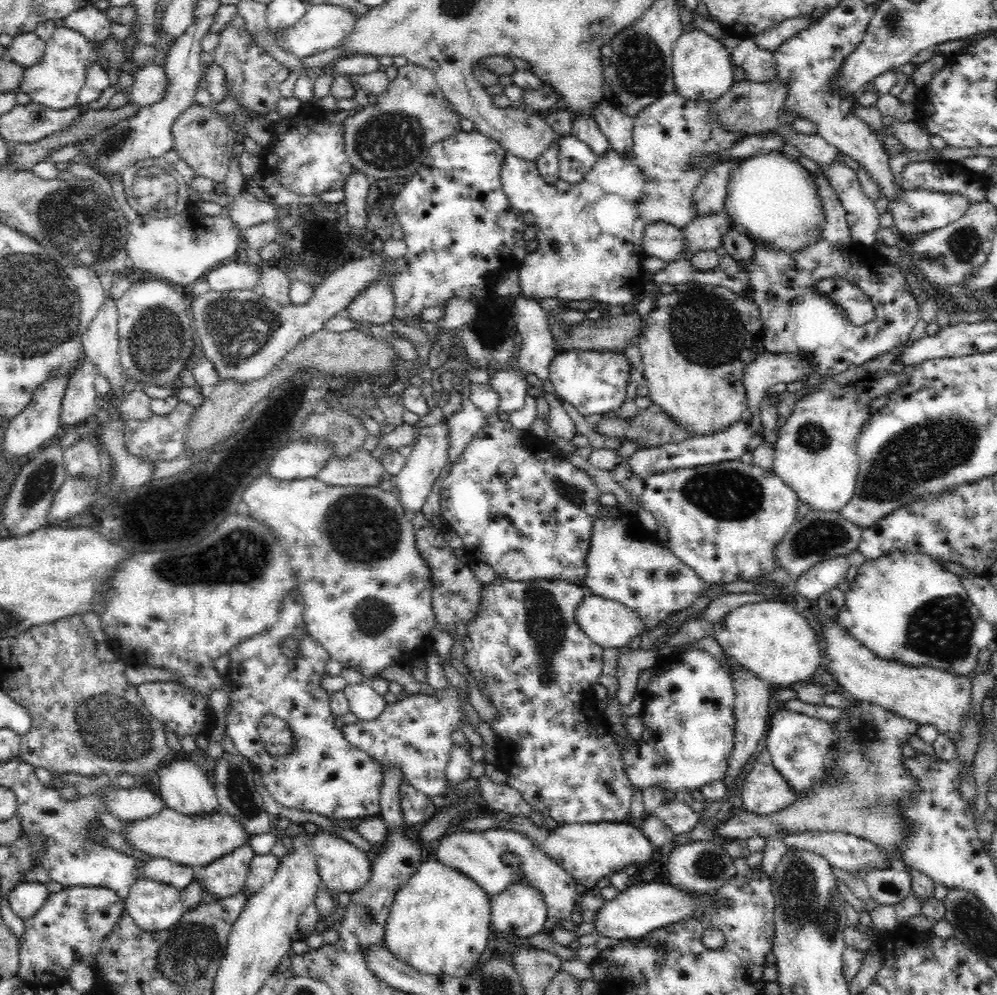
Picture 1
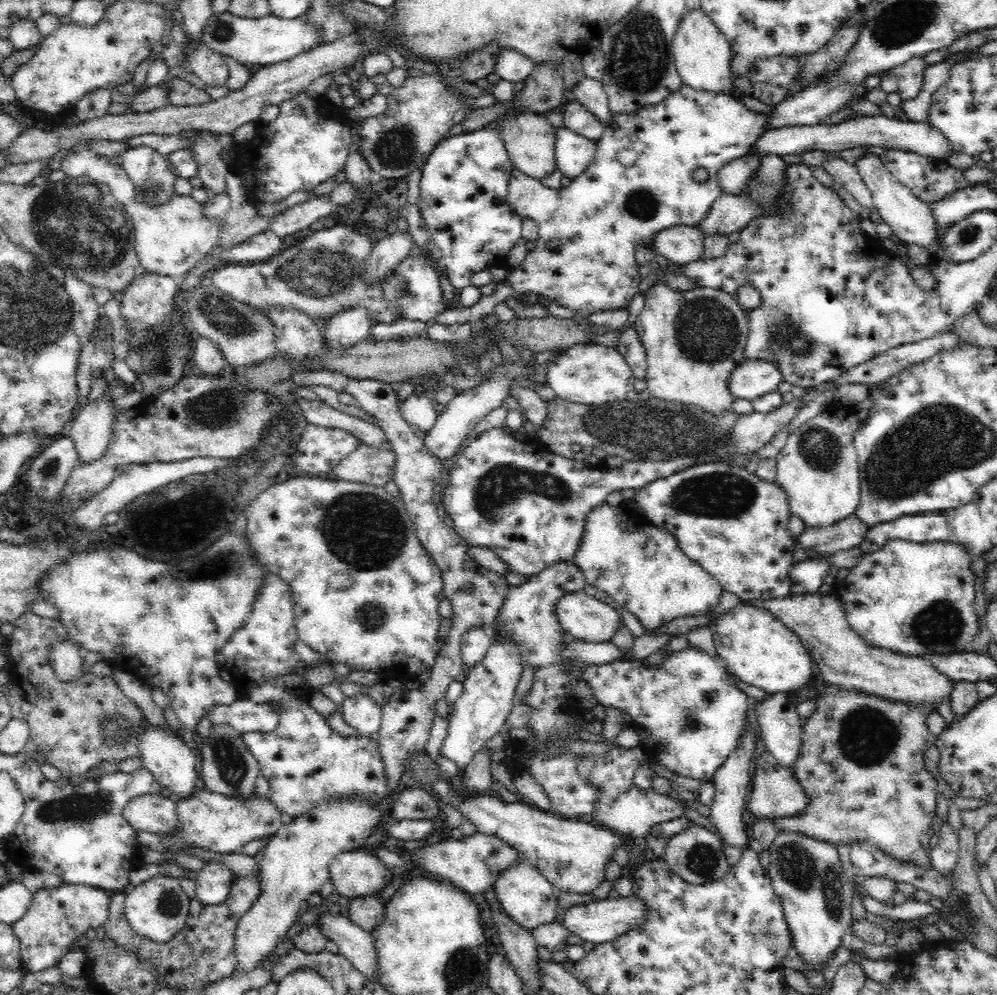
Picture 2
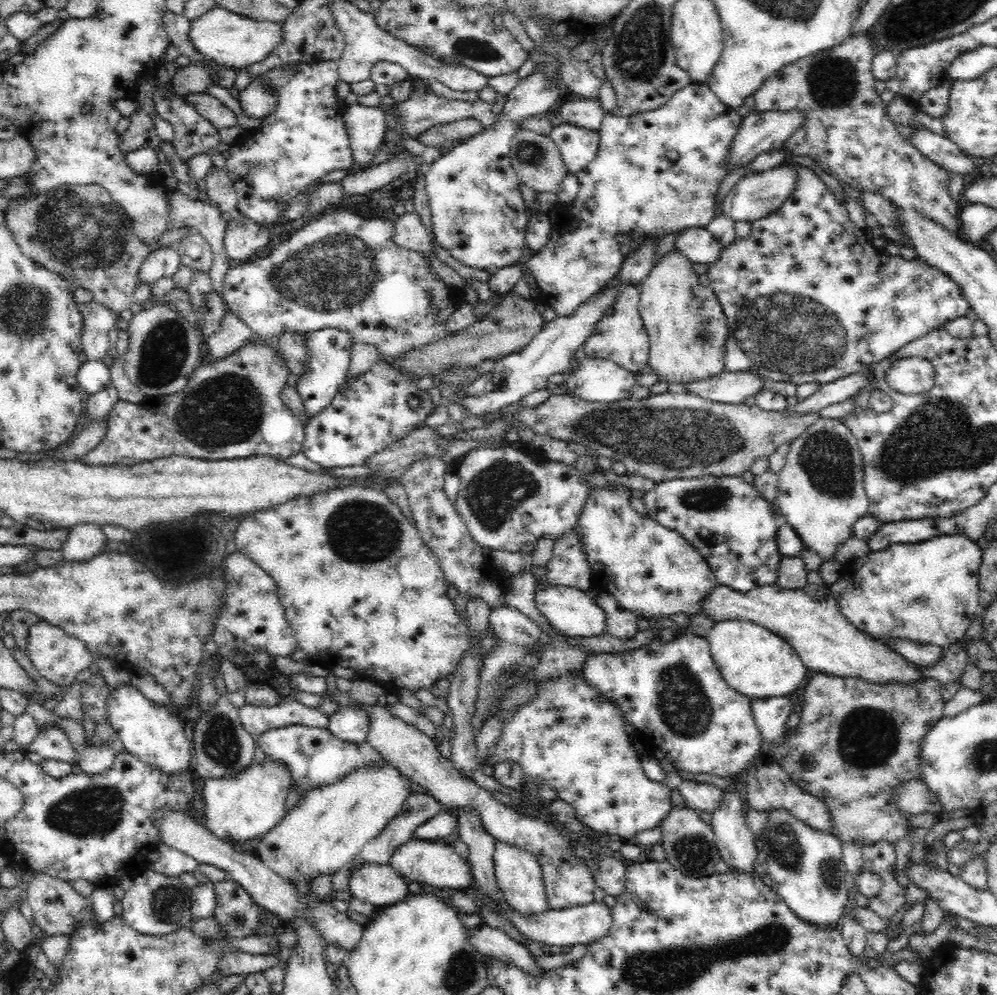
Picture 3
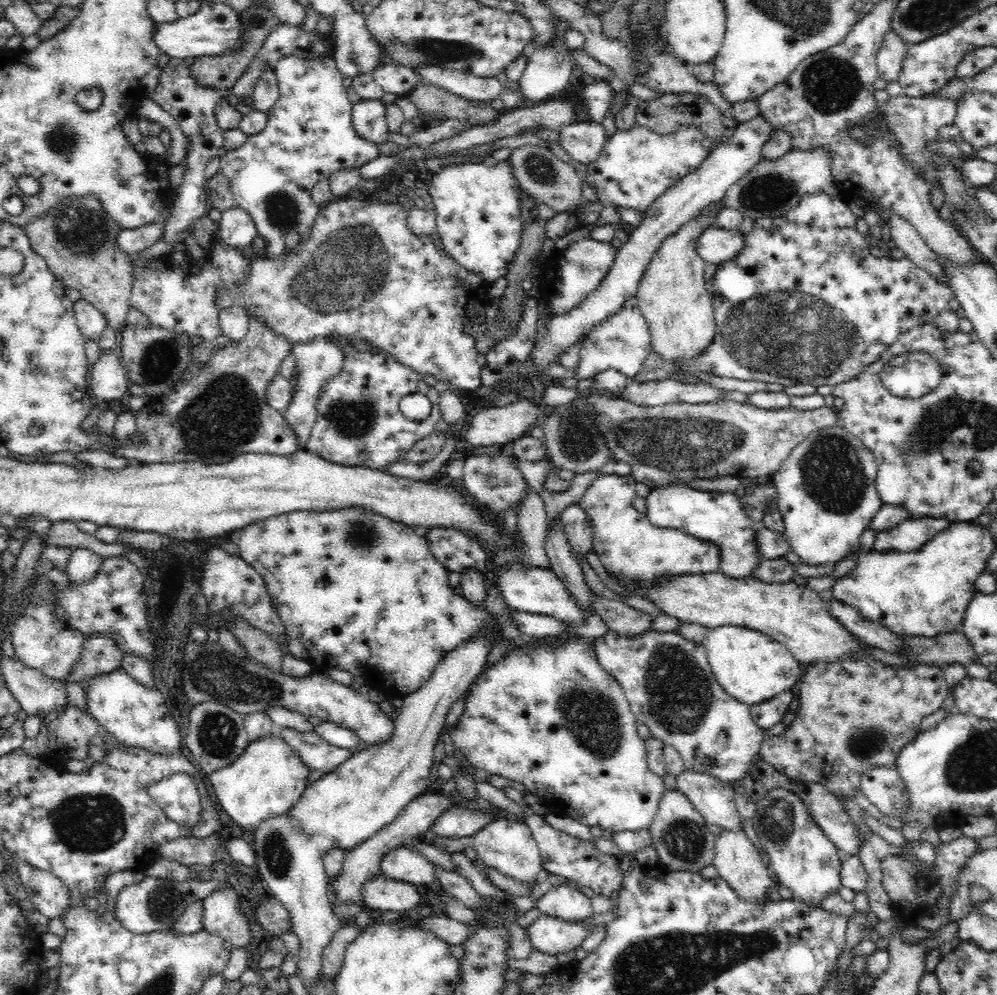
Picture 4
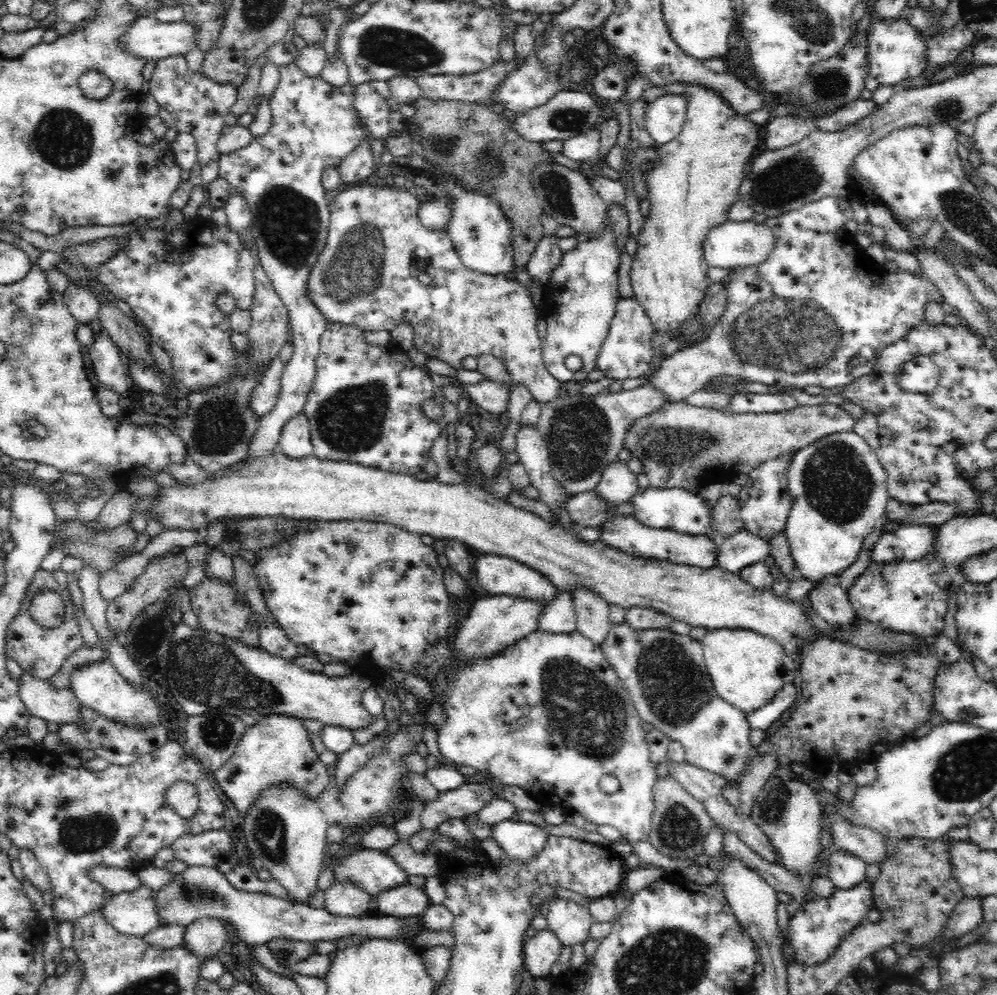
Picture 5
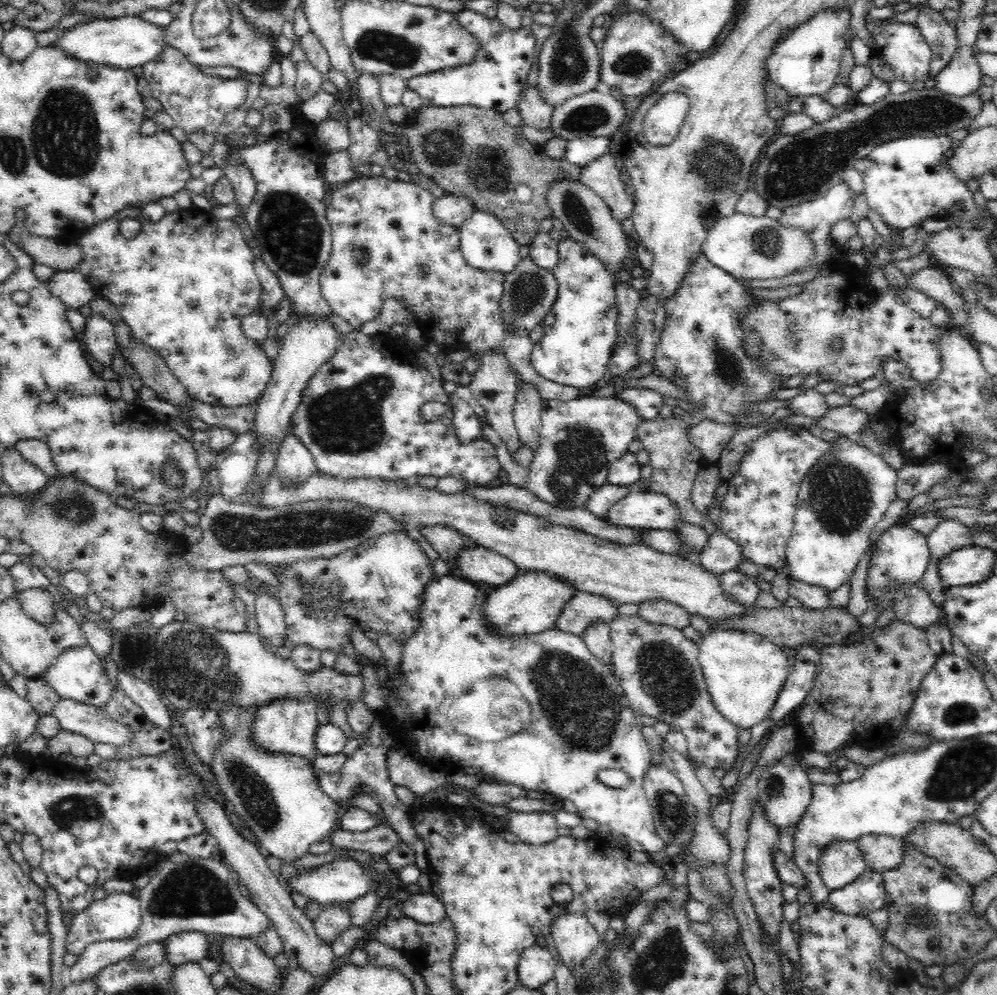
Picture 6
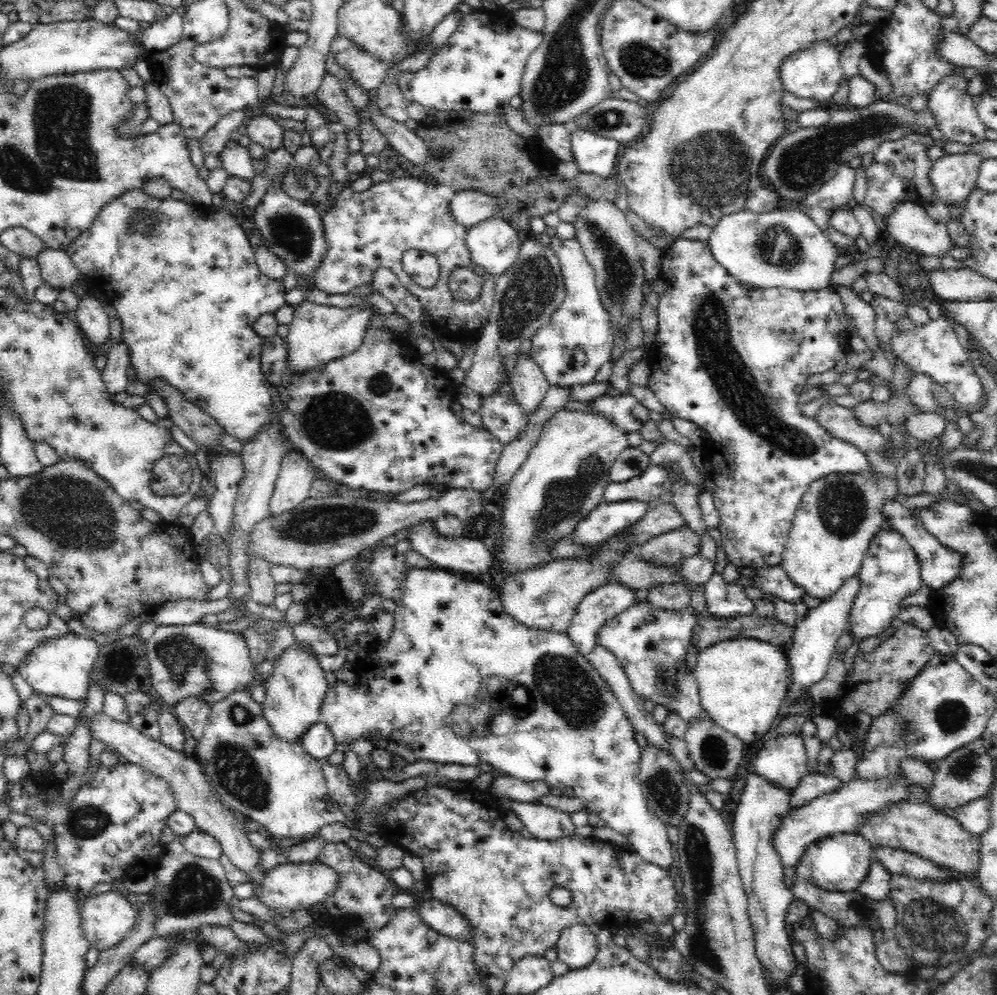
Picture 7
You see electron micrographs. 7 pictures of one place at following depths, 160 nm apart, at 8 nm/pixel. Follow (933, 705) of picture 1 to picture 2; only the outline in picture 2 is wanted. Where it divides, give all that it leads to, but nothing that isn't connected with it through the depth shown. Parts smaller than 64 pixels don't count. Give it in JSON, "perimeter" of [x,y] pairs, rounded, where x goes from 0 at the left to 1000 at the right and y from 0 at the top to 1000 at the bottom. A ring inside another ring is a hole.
{"perimeter":[[[832,596],[804,597],[782,602],[744,605],[773,615],[801,640],[813,657],[816,672],[826,679],[827,686],[846,693],[879,697],[884,702],[901,704],[909,709],[937,709],[941,712],[947,699],[955,693],[955,683],[937,672],[927,660],[901,658],[896,654],[875,650],[863,640],[849,624],[844,606]]]}

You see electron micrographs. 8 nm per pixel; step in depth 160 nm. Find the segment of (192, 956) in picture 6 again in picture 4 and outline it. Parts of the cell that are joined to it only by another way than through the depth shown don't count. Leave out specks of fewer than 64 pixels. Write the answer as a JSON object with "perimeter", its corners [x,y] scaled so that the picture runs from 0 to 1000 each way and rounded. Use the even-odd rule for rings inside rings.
{"perimeter":[[[231,888],[216,894],[202,906],[203,936],[217,939],[237,953],[249,949],[251,929],[241,916],[239,903]]]}

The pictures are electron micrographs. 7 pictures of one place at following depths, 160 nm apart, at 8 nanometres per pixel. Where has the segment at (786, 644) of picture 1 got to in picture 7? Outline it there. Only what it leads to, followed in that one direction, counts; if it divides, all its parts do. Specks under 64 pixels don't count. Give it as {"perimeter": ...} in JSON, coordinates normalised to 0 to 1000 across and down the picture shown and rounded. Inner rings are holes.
{"perimeter":[[[754,641],[722,644],[706,652],[706,655],[700,658],[696,673],[700,699],[709,720],[718,729],[739,740],[747,749],[762,744],[776,729],[784,711],[789,709],[788,699],[791,695],[792,678],[789,661],[780,650]]]}

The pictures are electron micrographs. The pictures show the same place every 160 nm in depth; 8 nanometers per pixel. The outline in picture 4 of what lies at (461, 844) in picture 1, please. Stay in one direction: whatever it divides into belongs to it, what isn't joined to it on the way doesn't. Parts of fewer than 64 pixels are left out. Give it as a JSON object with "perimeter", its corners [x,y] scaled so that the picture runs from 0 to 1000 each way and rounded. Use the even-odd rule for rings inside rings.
{"perimeter":[[[401,850],[383,862],[380,878],[422,892],[435,884],[436,872],[417,852]]]}

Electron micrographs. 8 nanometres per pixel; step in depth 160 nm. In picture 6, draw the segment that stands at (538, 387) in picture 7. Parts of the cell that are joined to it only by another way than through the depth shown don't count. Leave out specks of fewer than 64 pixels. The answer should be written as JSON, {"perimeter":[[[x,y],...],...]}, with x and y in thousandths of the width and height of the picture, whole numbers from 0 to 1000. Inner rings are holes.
{"perimeter":[[[520,385],[516,408],[514,408],[515,423],[518,425],[517,429],[523,444],[536,453],[540,448],[540,432],[542,432],[546,403],[536,387]]]}

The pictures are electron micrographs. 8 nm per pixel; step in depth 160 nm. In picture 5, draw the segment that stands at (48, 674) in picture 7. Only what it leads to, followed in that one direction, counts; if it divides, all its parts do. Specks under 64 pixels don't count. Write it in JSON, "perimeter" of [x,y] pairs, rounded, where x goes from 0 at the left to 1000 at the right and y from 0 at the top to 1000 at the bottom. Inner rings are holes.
{"perimeter":[[[108,661],[86,665],[78,671],[74,671],[74,675],[70,677],[68,691],[80,705],[82,711],[90,712],[104,723],[120,725],[120,728],[132,729],[132,731],[160,728],[159,710],[150,696],[146,692],[140,692],[124,683],[124,679],[120,679],[120,675],[116,674],[116,670]]]}

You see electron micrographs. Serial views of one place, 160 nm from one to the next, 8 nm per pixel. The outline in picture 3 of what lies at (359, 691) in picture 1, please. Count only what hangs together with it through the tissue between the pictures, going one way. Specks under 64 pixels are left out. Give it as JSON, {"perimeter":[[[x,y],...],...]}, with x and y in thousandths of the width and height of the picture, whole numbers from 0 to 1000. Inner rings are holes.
{"perimeter":[[[341,712],[330,721],[329,735],[342,745],[361,748],[367,745],[370,723],[366,716],[354,712]]]}

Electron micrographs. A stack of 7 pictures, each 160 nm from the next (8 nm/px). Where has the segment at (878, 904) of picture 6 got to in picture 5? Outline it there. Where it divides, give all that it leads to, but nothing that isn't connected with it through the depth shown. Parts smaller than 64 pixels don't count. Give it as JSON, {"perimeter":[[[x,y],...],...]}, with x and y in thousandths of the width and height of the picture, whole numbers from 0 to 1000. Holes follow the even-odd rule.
{"perimeter":[[[867,882],[859,891],[849,894],[839,893],[832,902],[815,905],[810,907],[810,921],[806,915],[802,915],[794,925],[790,933],[790,949],[798,957],[800,967],[808,967],[812,971],[824,969],[831,961],[837,959],[838,954],[842,952],[843,945],[851,940],[858,932],[869,924],[869,918],[877,913],[876,907],[876,889],[875,886]]]}

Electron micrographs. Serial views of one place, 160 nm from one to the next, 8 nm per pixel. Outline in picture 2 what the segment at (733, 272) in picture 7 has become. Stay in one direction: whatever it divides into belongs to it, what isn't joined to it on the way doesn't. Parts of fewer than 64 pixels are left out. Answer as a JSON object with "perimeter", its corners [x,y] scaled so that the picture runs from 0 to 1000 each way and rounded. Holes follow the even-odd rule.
{"perimeter":[[[678,227],[662,233],[655,246],[671,263],[689,266],[705,259],[707,237],[700,228]]]}

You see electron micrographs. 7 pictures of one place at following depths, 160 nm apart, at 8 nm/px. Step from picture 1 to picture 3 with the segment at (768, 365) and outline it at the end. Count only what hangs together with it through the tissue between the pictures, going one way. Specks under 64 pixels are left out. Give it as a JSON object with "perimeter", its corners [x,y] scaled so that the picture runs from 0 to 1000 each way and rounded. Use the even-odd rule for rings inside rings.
{"perimeter":[[[725,374],[722,378],[711,379],[706,383],[695,383],[686,391],[692,397],[701,398],[704,401],[724,406],[742,406],[750,398],[756,398],[758,394],[771,389],[769,384],[756,376],[746,374]]]}

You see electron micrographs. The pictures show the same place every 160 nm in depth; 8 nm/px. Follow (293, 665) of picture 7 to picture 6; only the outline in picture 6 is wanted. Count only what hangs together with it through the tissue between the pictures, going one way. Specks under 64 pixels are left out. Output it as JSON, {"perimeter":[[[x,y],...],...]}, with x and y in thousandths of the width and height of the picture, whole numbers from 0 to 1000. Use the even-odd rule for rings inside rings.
{"perimeter":[[[305,697],[299,702],[277,702],[257,714],[257,728],[252,734],[252,744],[268,756],[288,756],[313,766],[315,762],[315,740],[320,727],[318,724],[319,706],[316,699]]]}

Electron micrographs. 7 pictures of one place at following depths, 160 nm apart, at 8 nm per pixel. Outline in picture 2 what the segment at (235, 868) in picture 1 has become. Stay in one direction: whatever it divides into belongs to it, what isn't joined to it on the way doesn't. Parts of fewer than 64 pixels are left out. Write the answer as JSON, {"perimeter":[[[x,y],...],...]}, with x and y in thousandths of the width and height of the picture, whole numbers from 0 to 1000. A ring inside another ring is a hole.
{"perimeter":[[[219,866],[209,867],[198,875],[195,903],[206,910],[222,910],[226,907],[231,886],[235,883],[235,877],[227,869]]]}

